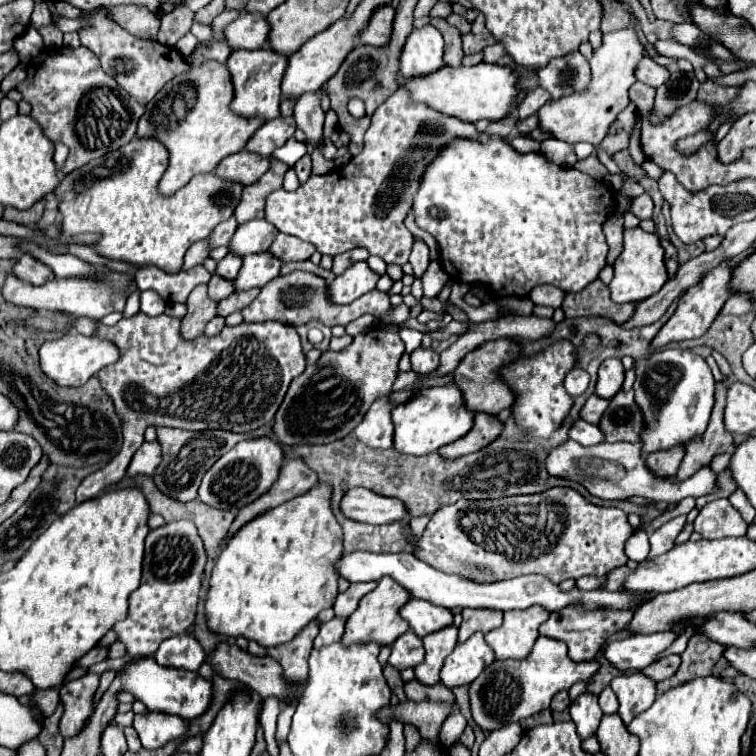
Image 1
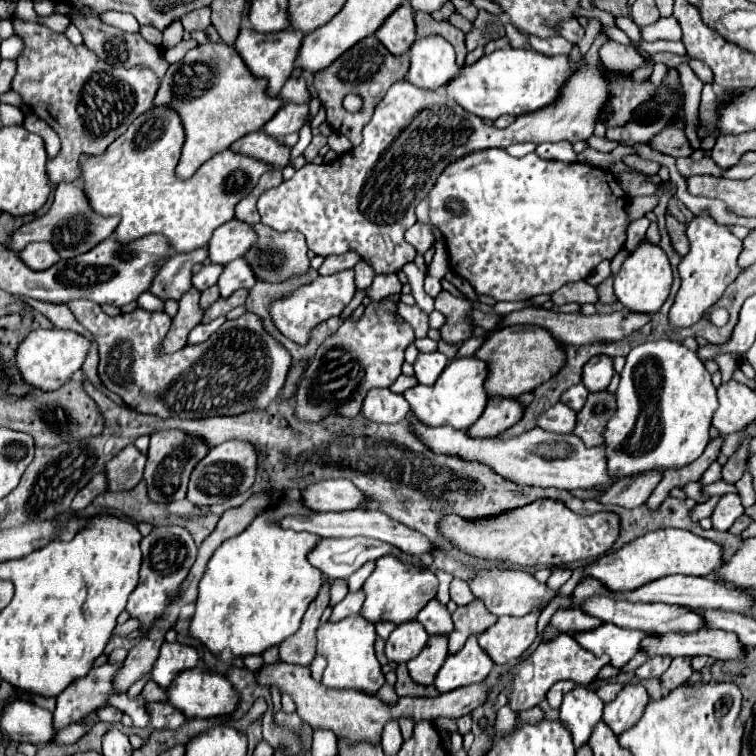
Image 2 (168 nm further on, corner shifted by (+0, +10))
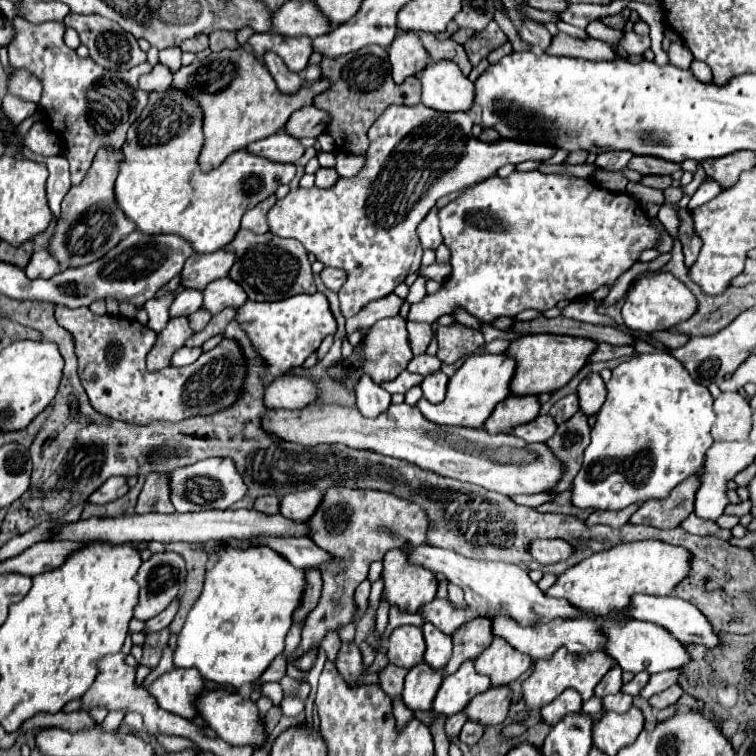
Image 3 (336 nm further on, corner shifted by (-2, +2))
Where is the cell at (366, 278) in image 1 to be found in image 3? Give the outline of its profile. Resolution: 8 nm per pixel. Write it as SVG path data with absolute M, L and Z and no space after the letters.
M297 294L277 302L247 302L237 310L237 320L253 340L259 356L269 364L269 380L293 366L301 366L327 334L335 334L337 322L325 294Z

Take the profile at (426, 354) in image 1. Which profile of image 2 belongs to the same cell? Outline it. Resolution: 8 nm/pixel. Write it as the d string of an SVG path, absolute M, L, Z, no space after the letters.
M441 352L419 354L419 358L415 362L415 378L419 380L419 384L433 386L435 380L439 378L439 374L443 372L443 368L447 366L447 362L449 360Z

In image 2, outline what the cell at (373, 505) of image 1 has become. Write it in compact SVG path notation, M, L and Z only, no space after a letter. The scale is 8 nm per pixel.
M321 480L309 484L301 492L303 504L313 512L337 512L337 510L355 510L365 506L365 496L349 480Z

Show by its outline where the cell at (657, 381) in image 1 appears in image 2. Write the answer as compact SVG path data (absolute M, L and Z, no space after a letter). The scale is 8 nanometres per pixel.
M657 340L645 342L633 348L625 356L625 366L619 372L619 388L617 396L617 412L607 420L603 446L609 466L609 478L613 482L621 478L641 476L653 470L677 470L693 460L697 460L705 446L709 444L709 428L713 412L717 410L715 386L711 382L711 374L705 370L703 362L695 352L687 350L679 342L673 340Z

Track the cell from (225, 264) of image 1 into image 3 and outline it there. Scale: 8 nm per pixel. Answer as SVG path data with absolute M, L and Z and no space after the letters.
M185 288L175 298L175 304L171 306L171 316L191 316L191 312L201 308L201 304L203 304L203 290Z

